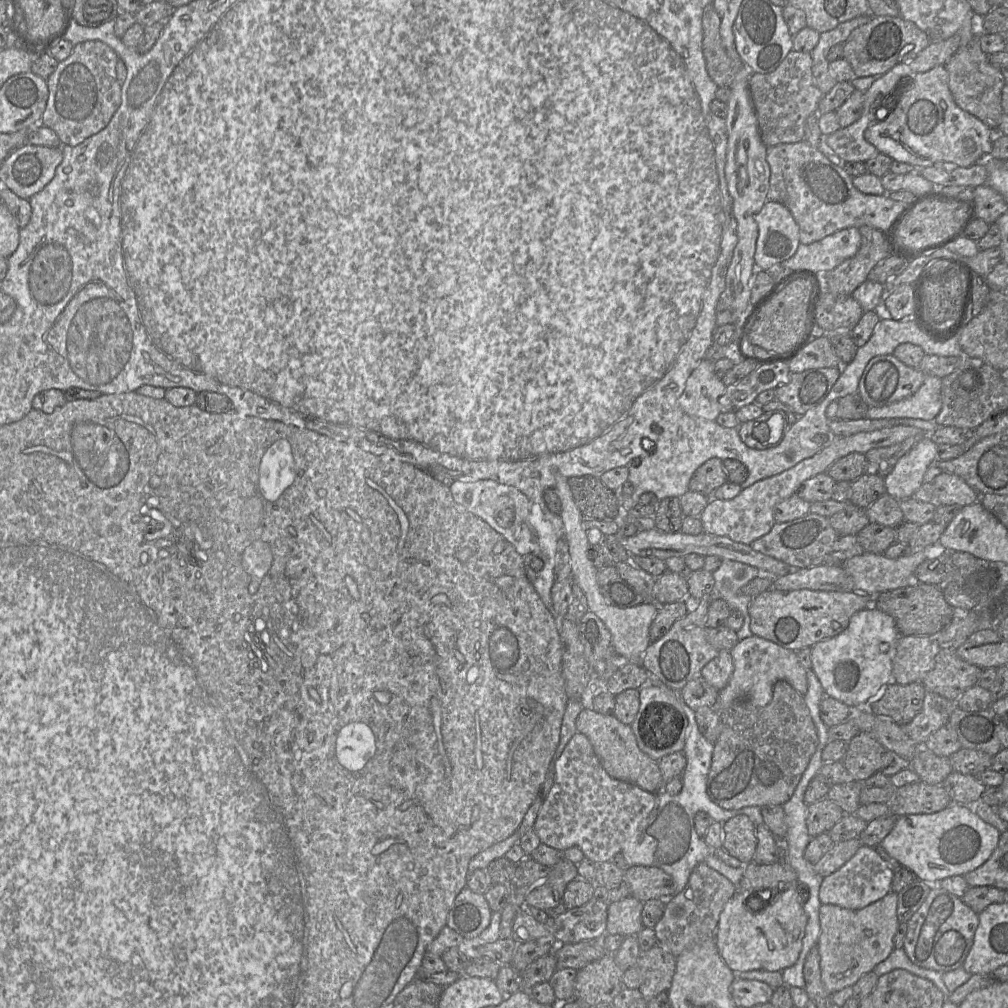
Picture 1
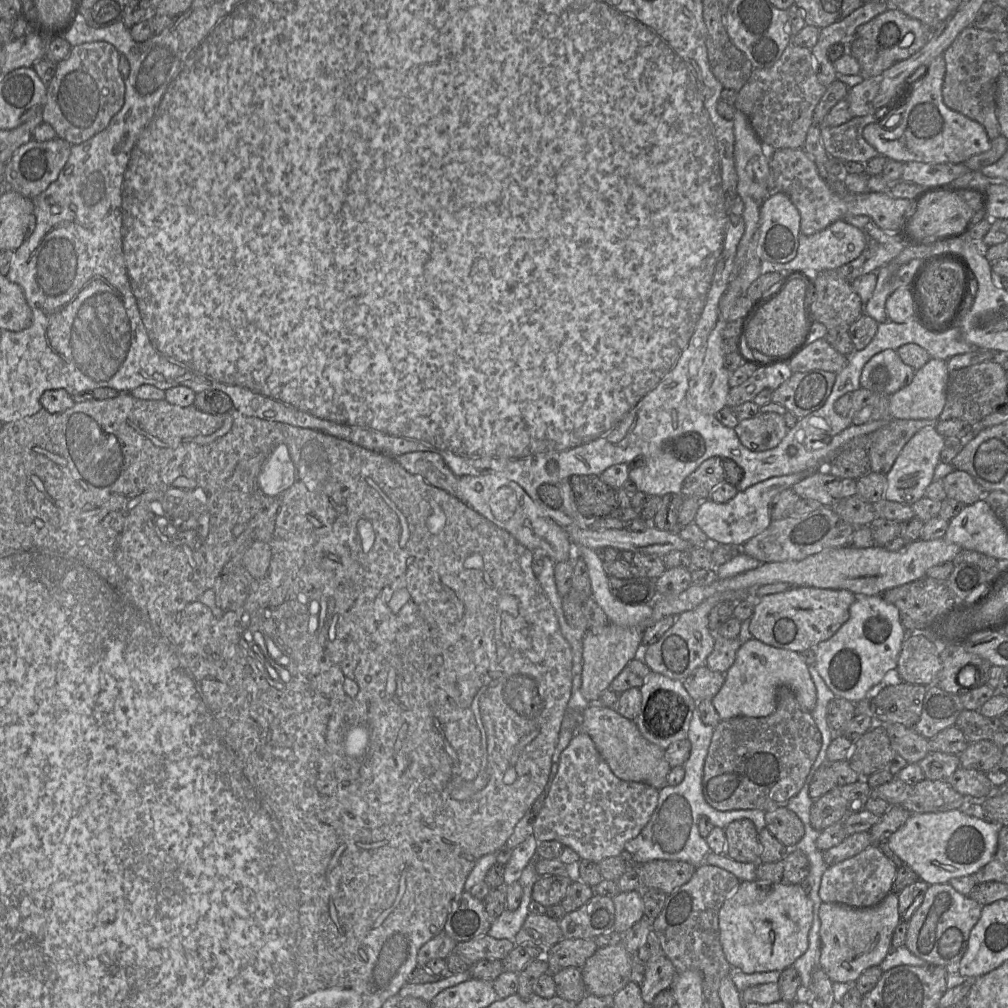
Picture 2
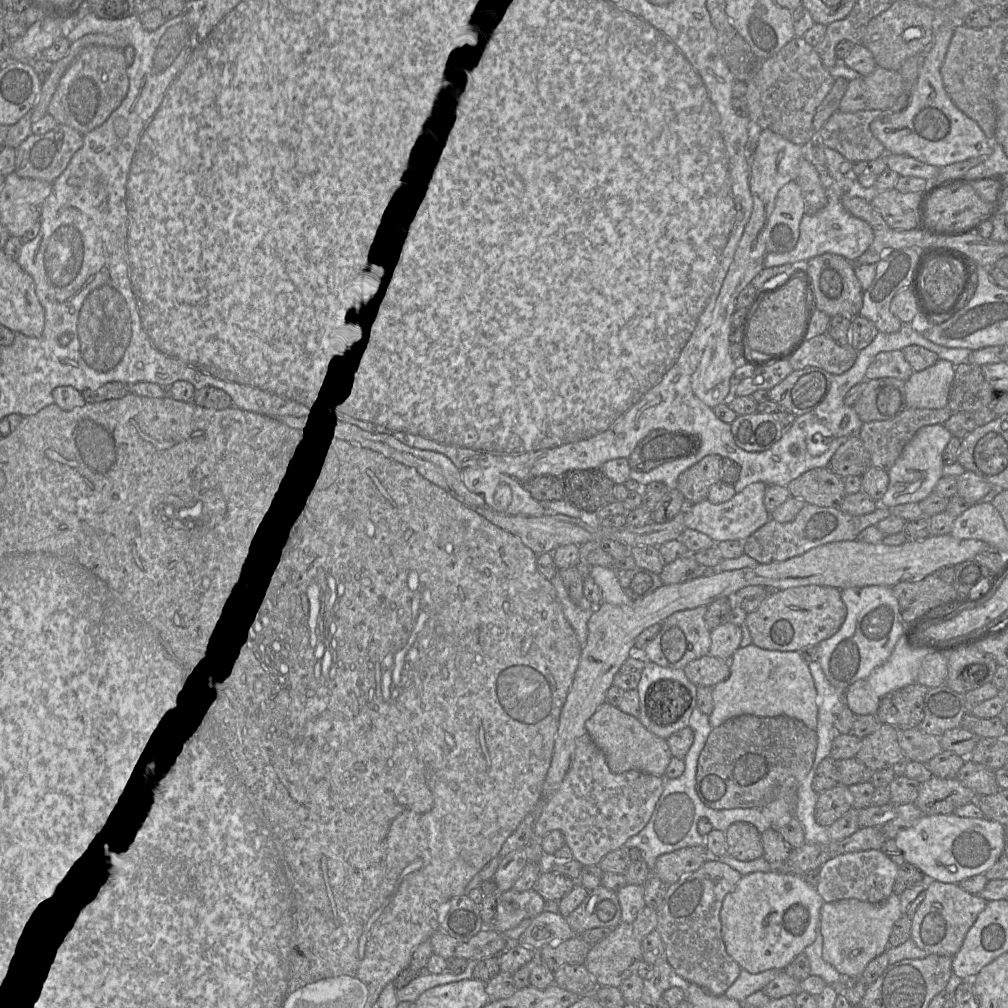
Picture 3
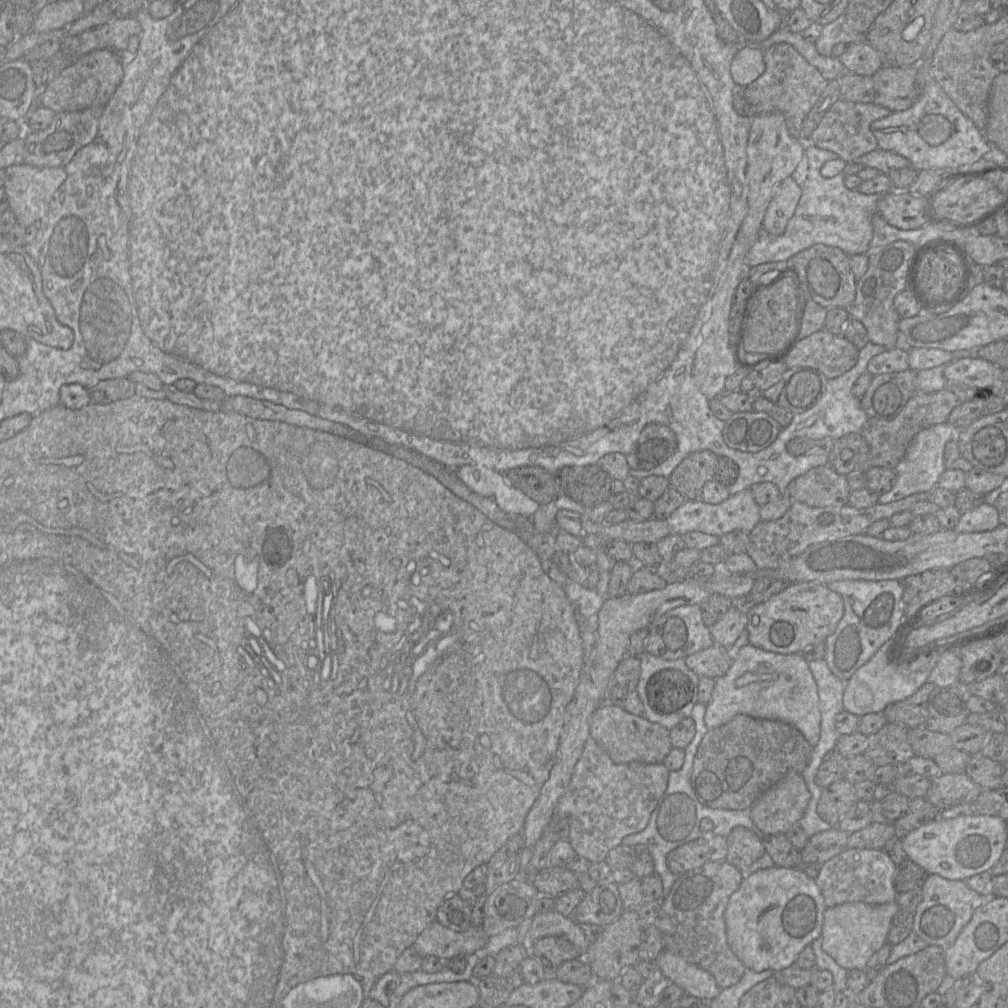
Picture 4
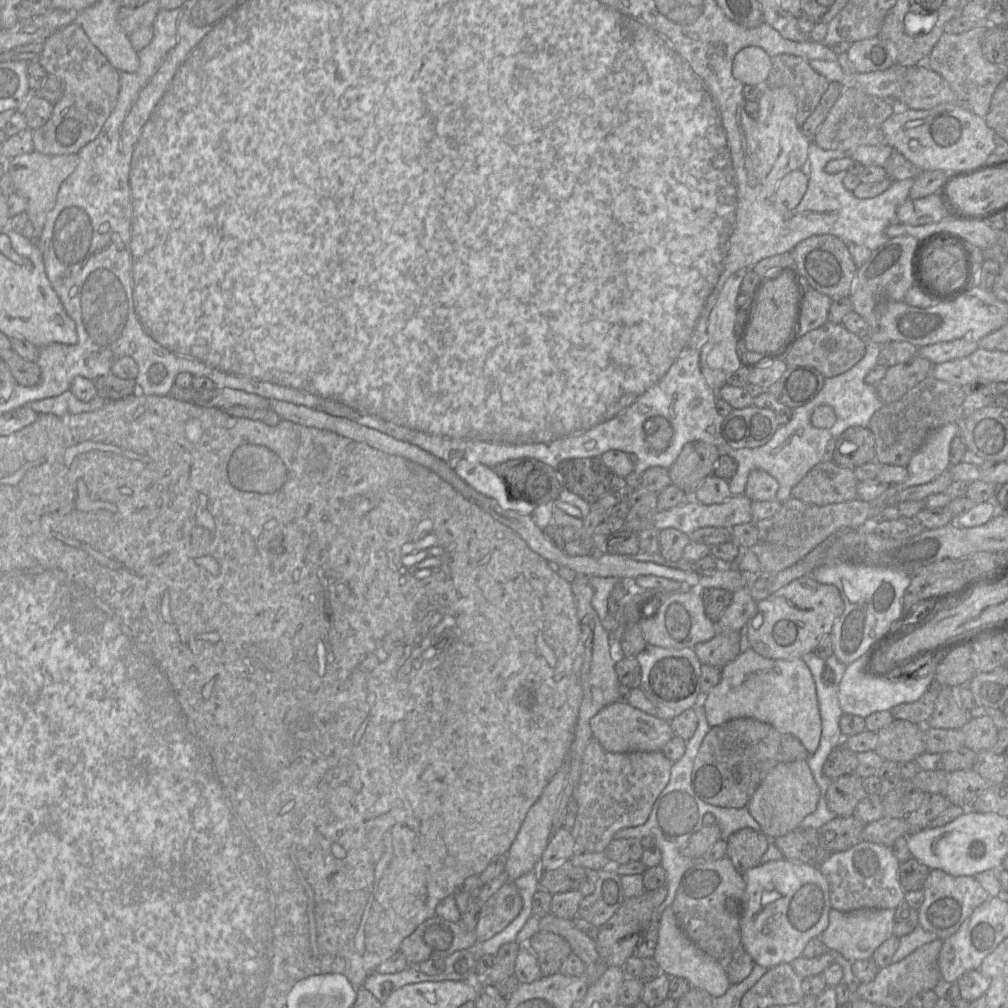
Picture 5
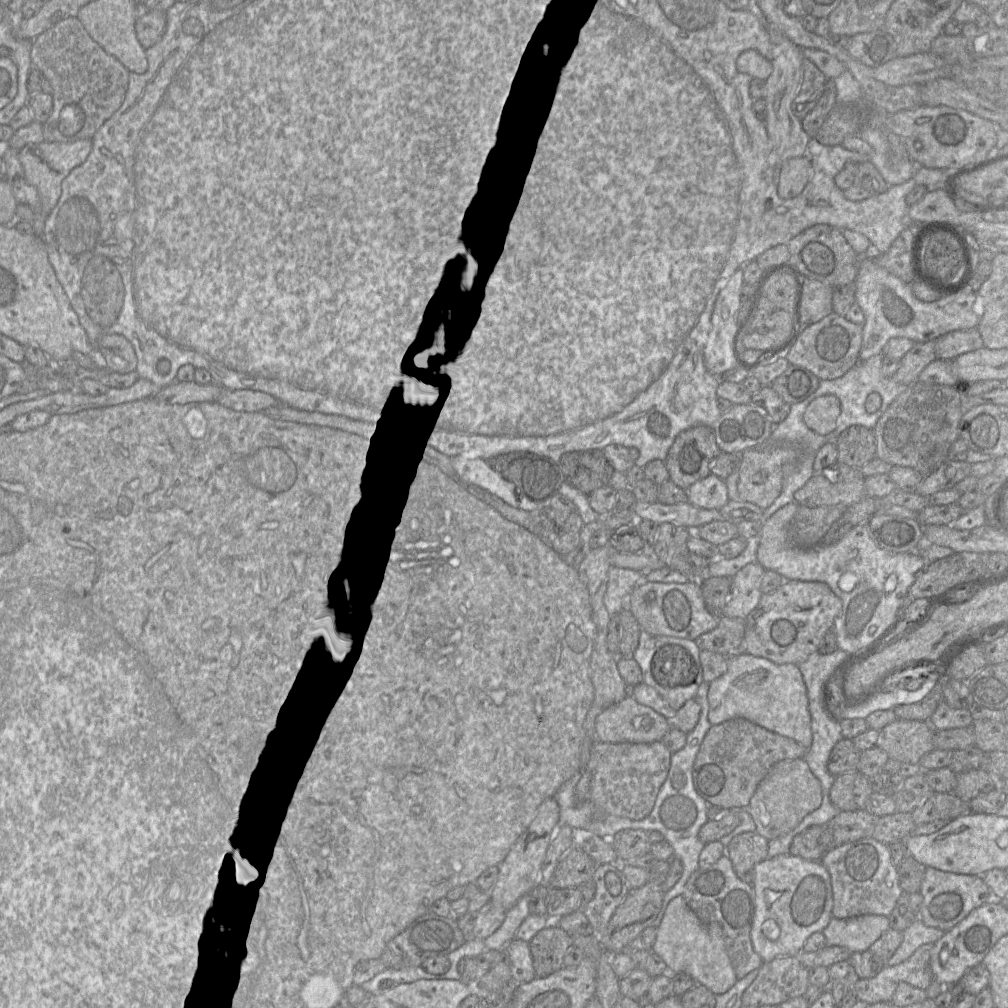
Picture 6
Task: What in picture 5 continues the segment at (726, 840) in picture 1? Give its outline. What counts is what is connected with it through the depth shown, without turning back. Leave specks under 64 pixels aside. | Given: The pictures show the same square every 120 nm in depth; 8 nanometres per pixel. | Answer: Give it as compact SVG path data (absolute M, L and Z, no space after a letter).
M742 828L728 838L726 857L744 876L748 870L760 865L769 843L770 839L762 831Z

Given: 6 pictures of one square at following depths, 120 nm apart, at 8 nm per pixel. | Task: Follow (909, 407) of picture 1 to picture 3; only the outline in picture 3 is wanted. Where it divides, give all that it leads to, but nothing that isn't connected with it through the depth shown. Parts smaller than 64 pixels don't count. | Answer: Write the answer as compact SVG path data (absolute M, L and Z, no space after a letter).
M939 359L922 371L913 372L905 382L907 407L946 407L954 375L955 366L945 359Z

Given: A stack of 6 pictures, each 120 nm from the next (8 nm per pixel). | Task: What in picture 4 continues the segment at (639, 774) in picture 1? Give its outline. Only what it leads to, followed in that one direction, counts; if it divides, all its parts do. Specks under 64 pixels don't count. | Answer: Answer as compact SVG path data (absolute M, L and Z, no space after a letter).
M602 703L592 715L590 737L596 741L616 764L630 762L663 763L673 748L668 729L609 703Z

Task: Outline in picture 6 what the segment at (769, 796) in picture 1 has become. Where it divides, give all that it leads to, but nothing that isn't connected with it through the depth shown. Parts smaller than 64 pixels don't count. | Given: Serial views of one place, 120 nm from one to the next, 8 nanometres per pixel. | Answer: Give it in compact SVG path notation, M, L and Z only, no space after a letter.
M733 718L712 725L704 737L693 766L694 787L702 798L723 810L747 809L759 783L771 767L781 760L803 758L806 750L791 738L744 718Z

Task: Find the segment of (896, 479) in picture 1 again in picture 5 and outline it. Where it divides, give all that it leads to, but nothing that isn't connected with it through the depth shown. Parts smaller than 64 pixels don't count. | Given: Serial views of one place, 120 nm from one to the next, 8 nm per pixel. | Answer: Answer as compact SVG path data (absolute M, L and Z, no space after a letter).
M958 423L947 424L931 431L906 466L908 479L902 484L890 486L889 494L895 496L906 488L926 484L949 469L950 444L958 434Z

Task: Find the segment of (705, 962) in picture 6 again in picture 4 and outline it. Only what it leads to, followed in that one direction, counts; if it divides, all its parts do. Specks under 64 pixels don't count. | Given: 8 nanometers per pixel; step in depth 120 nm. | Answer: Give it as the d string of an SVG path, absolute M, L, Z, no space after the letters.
M663 950L657 959L657 966L670 981L683 988L687 995L710 1002L717 997L721 988L714 977L700 967L668 950Z

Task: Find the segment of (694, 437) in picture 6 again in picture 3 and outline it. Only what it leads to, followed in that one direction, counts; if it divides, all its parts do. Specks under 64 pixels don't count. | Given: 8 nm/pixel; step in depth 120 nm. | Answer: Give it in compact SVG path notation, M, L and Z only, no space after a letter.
M707 455L679 475L676 489L683 495L686 505L706 499L710 488L721 481L721 463L720 456Z

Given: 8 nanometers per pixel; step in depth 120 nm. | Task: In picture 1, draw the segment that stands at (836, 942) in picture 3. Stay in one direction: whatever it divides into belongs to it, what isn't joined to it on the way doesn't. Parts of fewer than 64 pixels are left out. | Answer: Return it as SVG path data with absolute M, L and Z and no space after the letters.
M890 891L882 899L860 910L822 904L819 912L818 951L822 982L830 994L853 986L861 976L888 958L895 949L894 936L899 927L898 893Z

